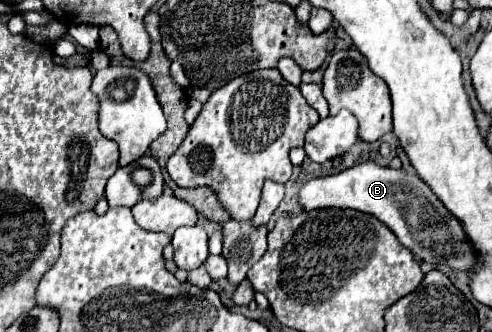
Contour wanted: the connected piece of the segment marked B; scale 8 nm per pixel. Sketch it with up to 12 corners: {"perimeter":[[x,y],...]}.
{"perimeter":[[365,161],[299,189],[371,213],[433,267],[471,271],[463,227],[413,171]]}

